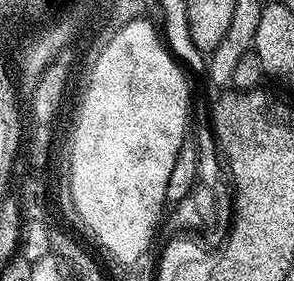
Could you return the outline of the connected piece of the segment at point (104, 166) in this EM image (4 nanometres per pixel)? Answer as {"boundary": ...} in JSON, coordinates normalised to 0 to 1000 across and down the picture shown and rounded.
{"boundary":[[[493,60],[452,68],[439,85],[395,100],[357,167],[327,185],[330,214],[303,253],[303,285],[289,295],[289,327],[276,338],[276,384],[262,395],[262,441],[248,452],[248,512],[235,523],[235,694],[248,705],[248,737],[276,776],[276,794],[330,847],[330,865],[371,907],[401,922],[401,940],[469,932],[493,890],[520,865],[534,836],[534,804],[548,794],[548,747],[568,737],[561,690],[568,644],[578,641],[582,601],[592,598],[595,552],[619,512],[622,473],[650,452],[643,434],[643,295],[629,285],[633,256],[619,228],[582,192],[554,149],[537,100],[520,100]]]}

